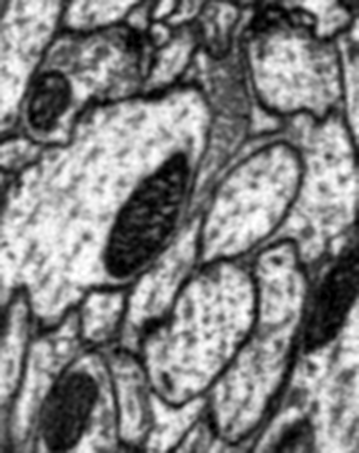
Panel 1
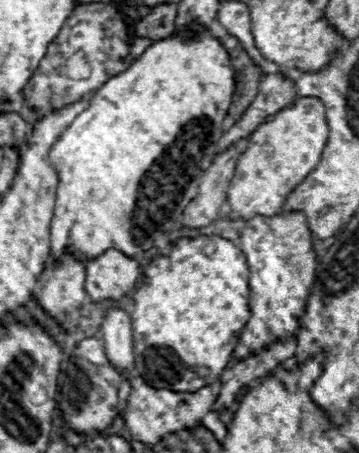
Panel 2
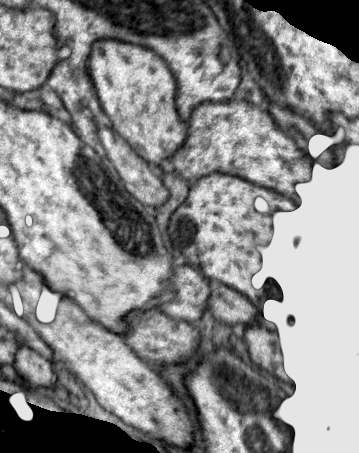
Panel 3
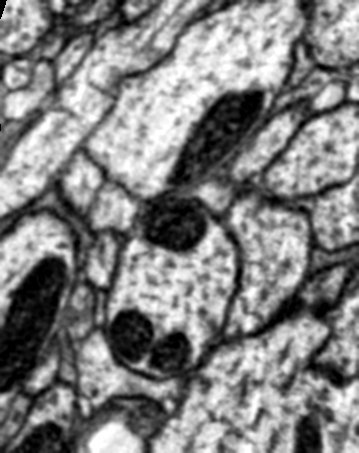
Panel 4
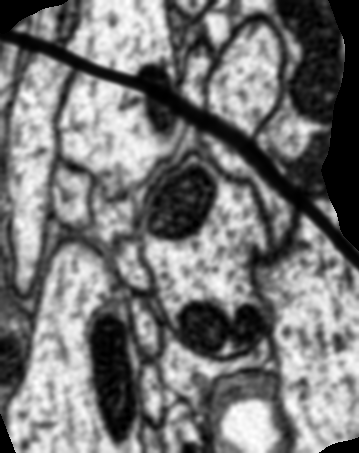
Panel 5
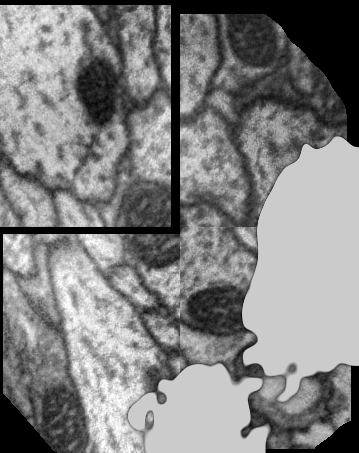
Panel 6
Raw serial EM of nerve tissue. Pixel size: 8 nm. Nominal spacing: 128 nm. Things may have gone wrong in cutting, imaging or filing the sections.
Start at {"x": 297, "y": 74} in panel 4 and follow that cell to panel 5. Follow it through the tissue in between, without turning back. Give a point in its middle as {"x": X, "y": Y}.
{"x": 177, "y": 20}

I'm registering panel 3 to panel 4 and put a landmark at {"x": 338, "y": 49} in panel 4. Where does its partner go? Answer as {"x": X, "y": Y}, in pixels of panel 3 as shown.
{"x": 22, "y": 55}

